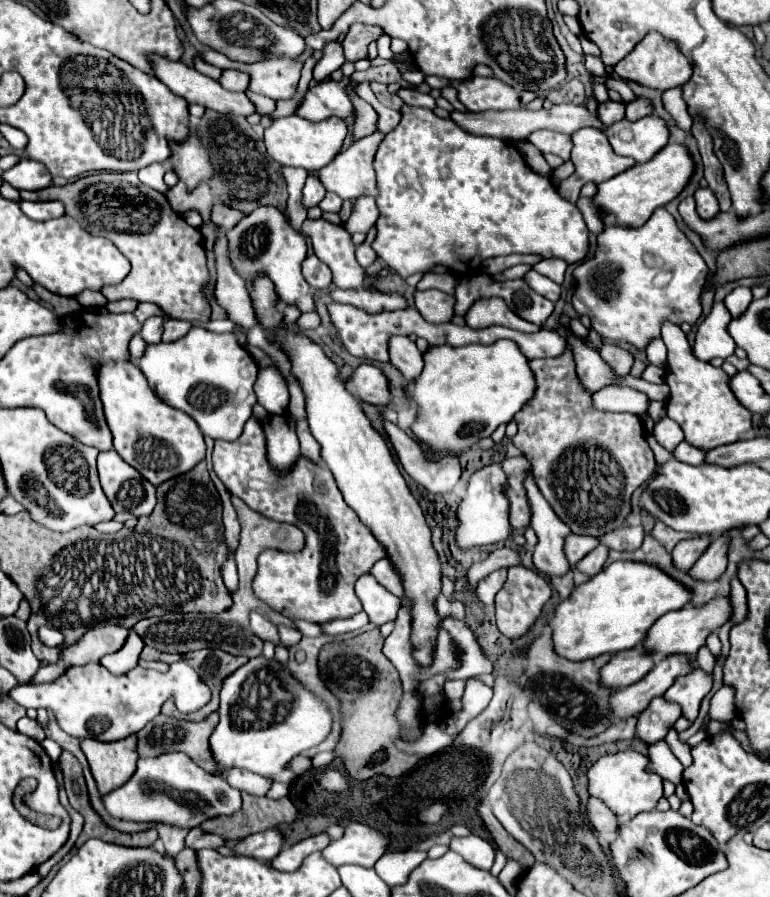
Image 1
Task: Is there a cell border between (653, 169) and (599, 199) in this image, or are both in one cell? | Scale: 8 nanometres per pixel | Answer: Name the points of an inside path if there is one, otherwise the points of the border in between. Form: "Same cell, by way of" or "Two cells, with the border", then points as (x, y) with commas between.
Same cell, by way of (625, 179)

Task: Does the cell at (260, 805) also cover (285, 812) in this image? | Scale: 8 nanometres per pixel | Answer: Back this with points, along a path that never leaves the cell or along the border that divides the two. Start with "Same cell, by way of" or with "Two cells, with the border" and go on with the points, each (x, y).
Same cell, by way of (273, 809)

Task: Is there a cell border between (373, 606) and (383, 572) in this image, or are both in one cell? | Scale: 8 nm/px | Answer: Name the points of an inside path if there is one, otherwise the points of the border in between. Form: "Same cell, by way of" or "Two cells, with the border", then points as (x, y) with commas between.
Two cells, with the border (371, 573), (388, 592), (403, 600)

